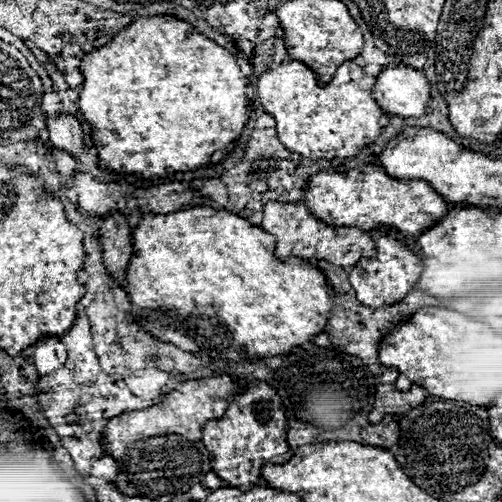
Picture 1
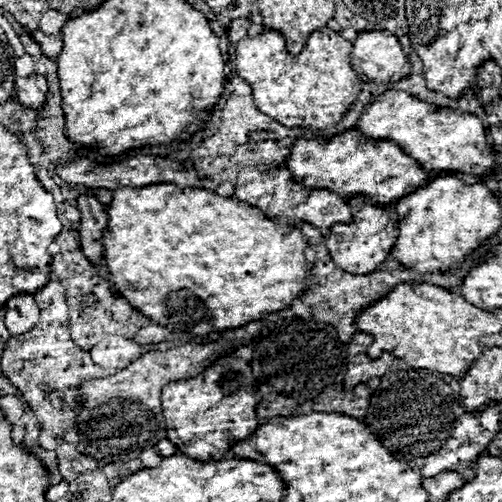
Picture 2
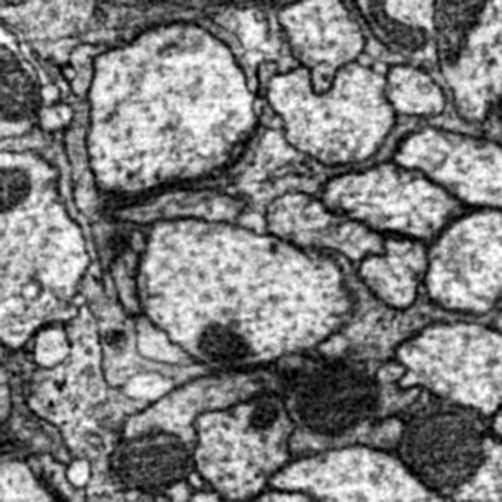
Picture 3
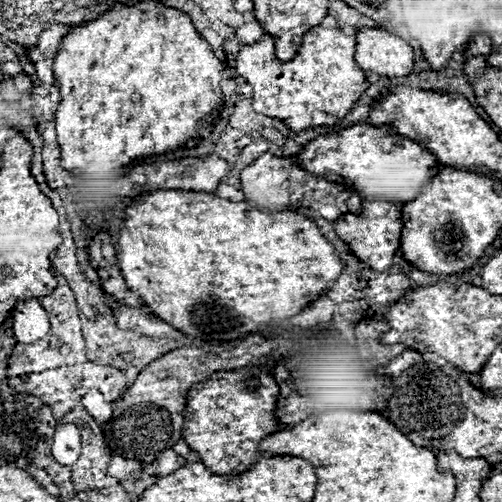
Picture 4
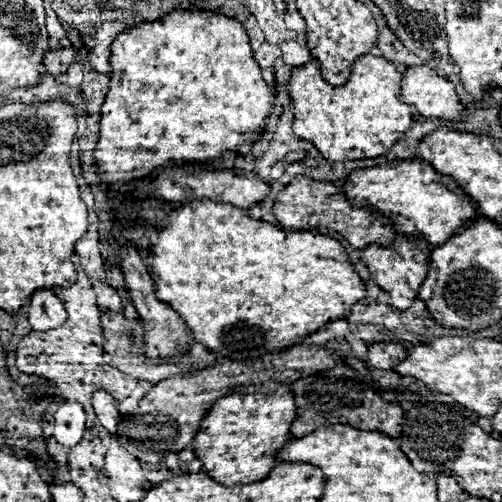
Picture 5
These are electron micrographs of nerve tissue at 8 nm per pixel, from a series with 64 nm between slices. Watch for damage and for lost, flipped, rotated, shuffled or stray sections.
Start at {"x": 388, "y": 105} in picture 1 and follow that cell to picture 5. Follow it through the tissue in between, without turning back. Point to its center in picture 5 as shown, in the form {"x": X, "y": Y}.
{"x": 436, "y": 98}

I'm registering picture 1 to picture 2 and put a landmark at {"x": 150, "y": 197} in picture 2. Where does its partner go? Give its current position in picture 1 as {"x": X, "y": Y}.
{"x": 182, "y": 224}

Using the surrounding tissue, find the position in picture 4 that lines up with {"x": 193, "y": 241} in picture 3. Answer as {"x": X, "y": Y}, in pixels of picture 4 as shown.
{"x": 166, "y": 211}

